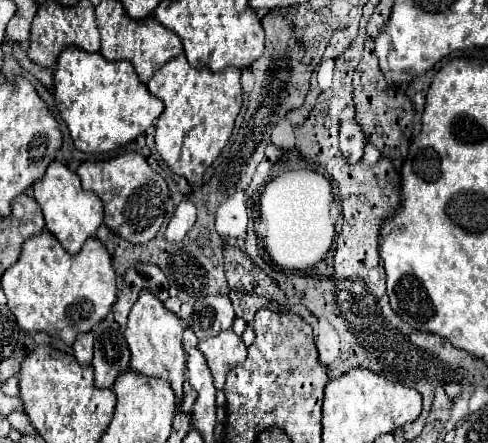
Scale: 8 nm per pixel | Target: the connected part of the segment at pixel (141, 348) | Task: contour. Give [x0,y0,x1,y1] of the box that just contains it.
[124,288,186,400]

